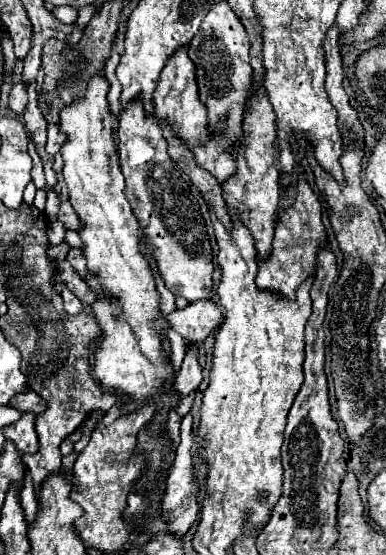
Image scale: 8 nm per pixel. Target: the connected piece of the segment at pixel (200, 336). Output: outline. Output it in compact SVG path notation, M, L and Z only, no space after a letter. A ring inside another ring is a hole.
M195 301L185 309L175 309L167 315L171 329L175 329L189 343L205 341L221 323L221 311L213 301Z

